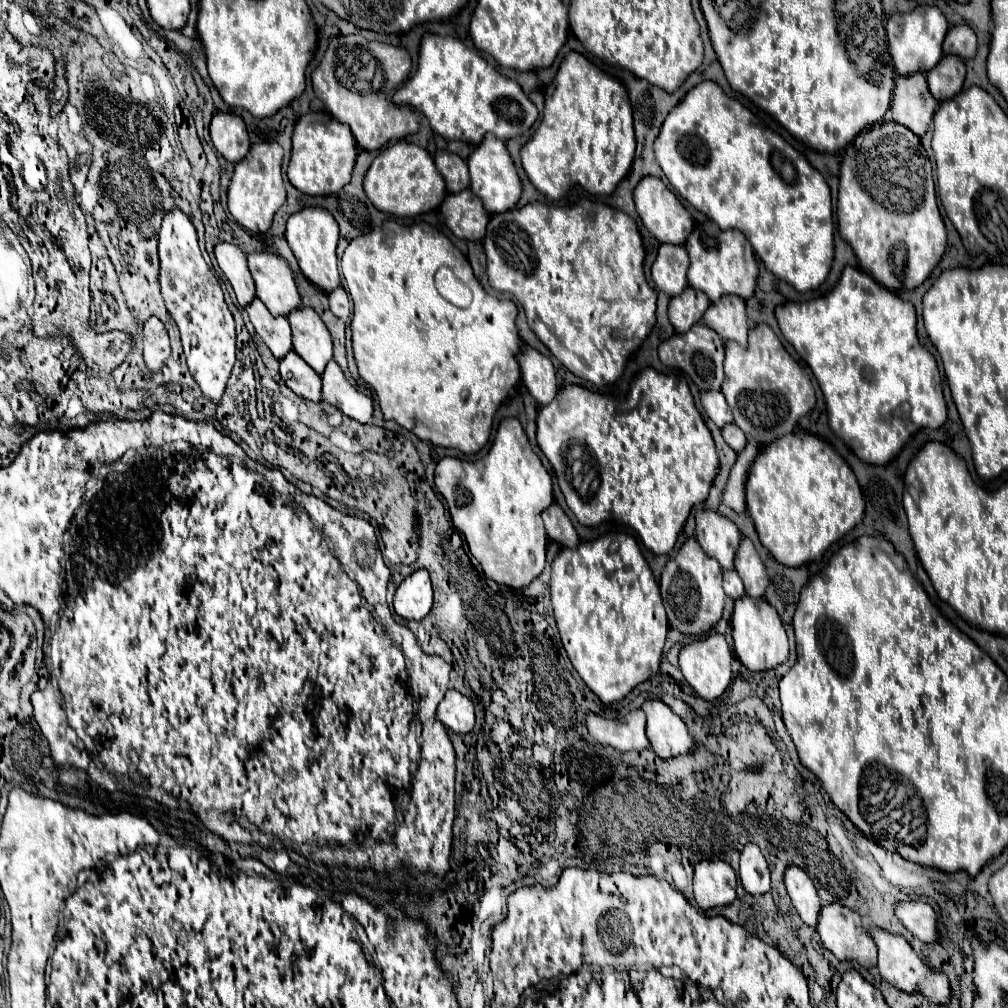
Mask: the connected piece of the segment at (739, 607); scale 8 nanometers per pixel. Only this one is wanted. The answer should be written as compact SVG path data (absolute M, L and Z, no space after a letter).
M742 596L734 602L732 612L732 638L734 638L734 652L738 660L748 670L770 670L778 664L786 662L788 658L788 636L784 624L774 606L770 606L764 598L752 600L750 596Z

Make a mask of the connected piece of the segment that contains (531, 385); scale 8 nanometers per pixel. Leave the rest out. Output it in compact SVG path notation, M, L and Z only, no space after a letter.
M524 346L518 356L522 382L526 384L528 392L534 396L538 404L550 404L558 392L556 384L556 370L544 354L540 354L536 348Z

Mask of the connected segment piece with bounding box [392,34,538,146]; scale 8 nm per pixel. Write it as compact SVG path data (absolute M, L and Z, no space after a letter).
M426 34L420 42L420 58L418 68L414 76L402 84L392 96L392 102L396 106L410 106L418 112L422 112L430 128L438 132L440 136L448 140L462 140L470 144L480 144L486 132L492 132L500 140L508 140L514 136L520 136L532 128L532 124L538 118L536 106L530 102L530 98L522 92L520 84L512 78L502 76L488 60L484 60L478 52L466 48L460 40L452 36L440 36L440 34Z

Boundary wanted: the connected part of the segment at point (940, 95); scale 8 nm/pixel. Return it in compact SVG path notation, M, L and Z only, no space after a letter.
M944 56L936 68L926 74L928 90L936 96L938 102L956 96L964 84L964 62L958 56Z

